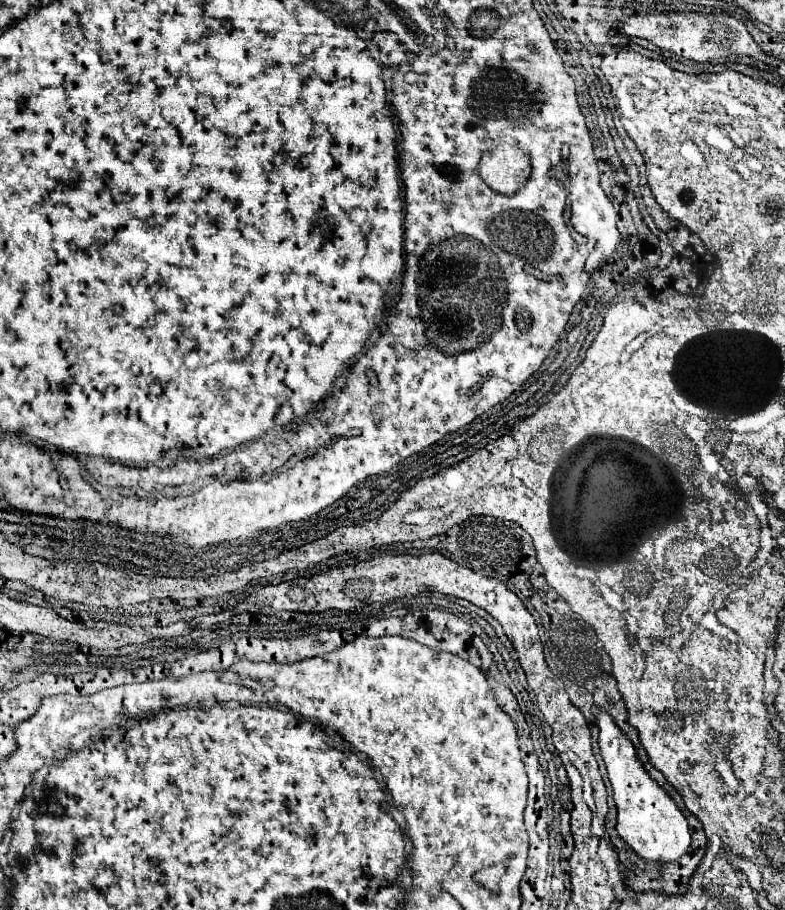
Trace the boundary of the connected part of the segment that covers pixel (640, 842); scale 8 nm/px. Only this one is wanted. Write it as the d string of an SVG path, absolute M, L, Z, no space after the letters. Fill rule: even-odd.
M597 711L599 727L599 749L607 767L607 777L613 789L613 801L617 807L617 833L619 837L645 861L671 863L687 853L691 837L685 815L679 811L675 801L649 777L637 759L635 747L623 731L611 721L609 713Z

